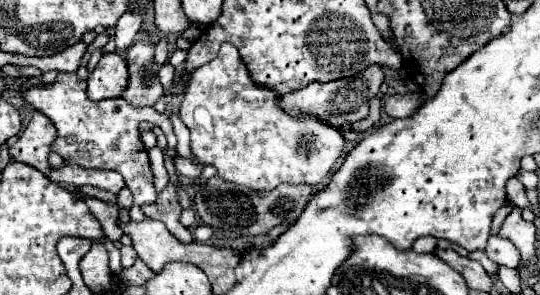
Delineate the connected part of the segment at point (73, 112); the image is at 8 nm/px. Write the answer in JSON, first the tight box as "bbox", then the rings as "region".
{"bbox":[25,74,177,222],"region":[[[59,74],[53,88],[29,88],[25,92],[25,102],[43,112],[55,124],[57,140],[53,142],[53,152],[57,152],[65,162],[75,162],[81,168],[119,172],[125,178],[127,188],[133,192],[130,221],[140,222],[146,219],[141,206],[155,202],[155,188],[149,168],[149,156],[143,142],[139,140],[137,124],[147,120],[158,125],[164,131],[168,147],[175,148],[177,138],[166,114],[157,114],[153,108],[131,108],[123,98],[93,102],[87,98],[87,84],[75,74]]]}

